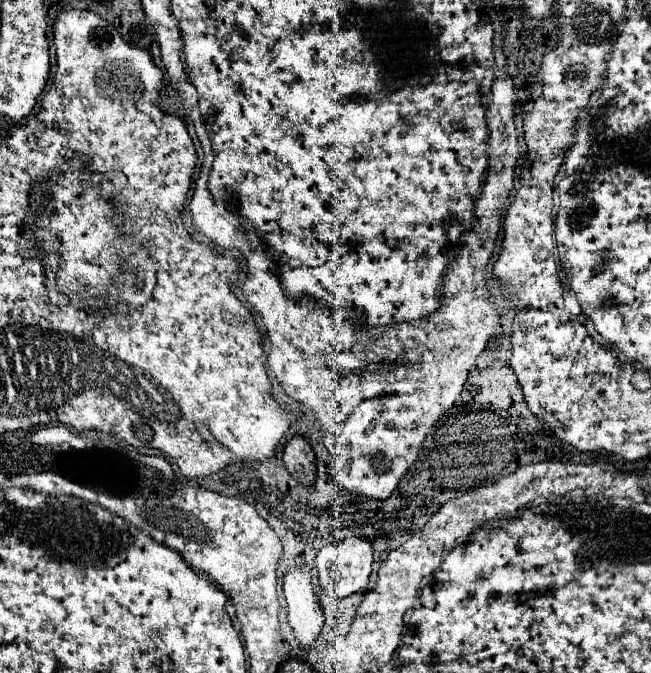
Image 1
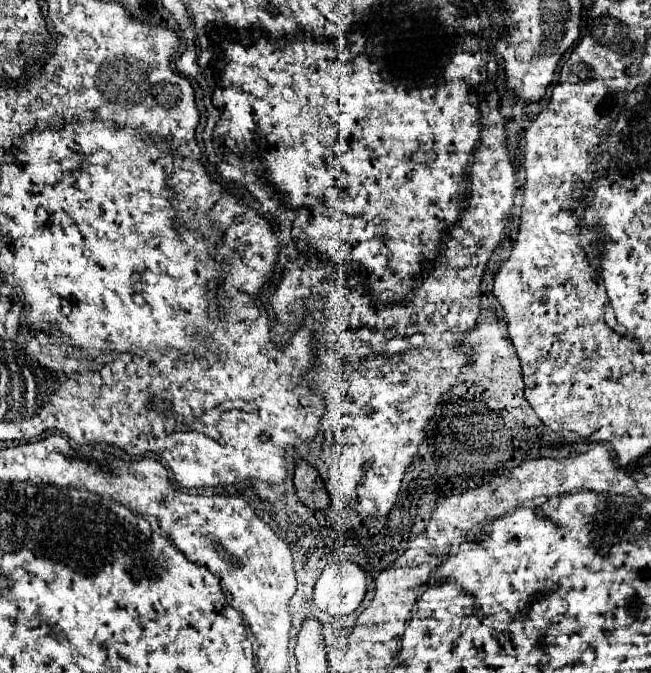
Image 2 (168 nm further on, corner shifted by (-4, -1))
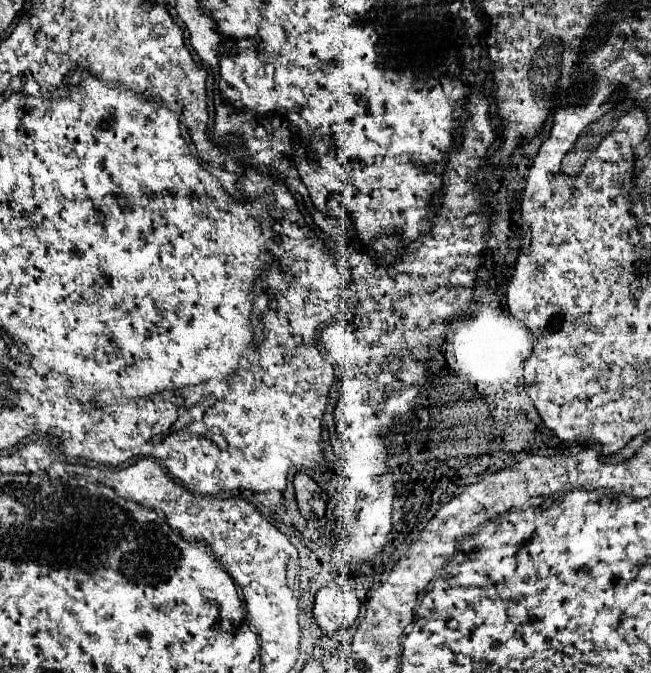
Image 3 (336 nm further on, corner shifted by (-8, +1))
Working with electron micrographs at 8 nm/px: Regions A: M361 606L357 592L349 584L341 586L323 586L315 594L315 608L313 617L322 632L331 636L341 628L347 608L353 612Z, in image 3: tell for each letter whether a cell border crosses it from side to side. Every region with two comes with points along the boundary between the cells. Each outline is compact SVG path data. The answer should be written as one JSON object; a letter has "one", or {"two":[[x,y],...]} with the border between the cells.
{"A":"one"}

